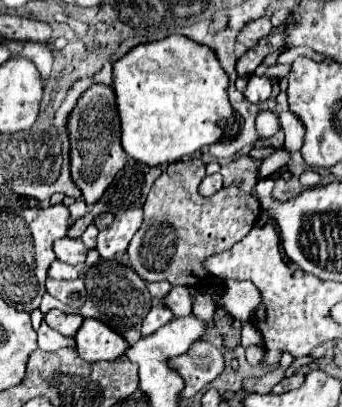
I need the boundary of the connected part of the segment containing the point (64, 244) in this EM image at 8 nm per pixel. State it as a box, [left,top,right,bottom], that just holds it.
[54,237,88,265]

